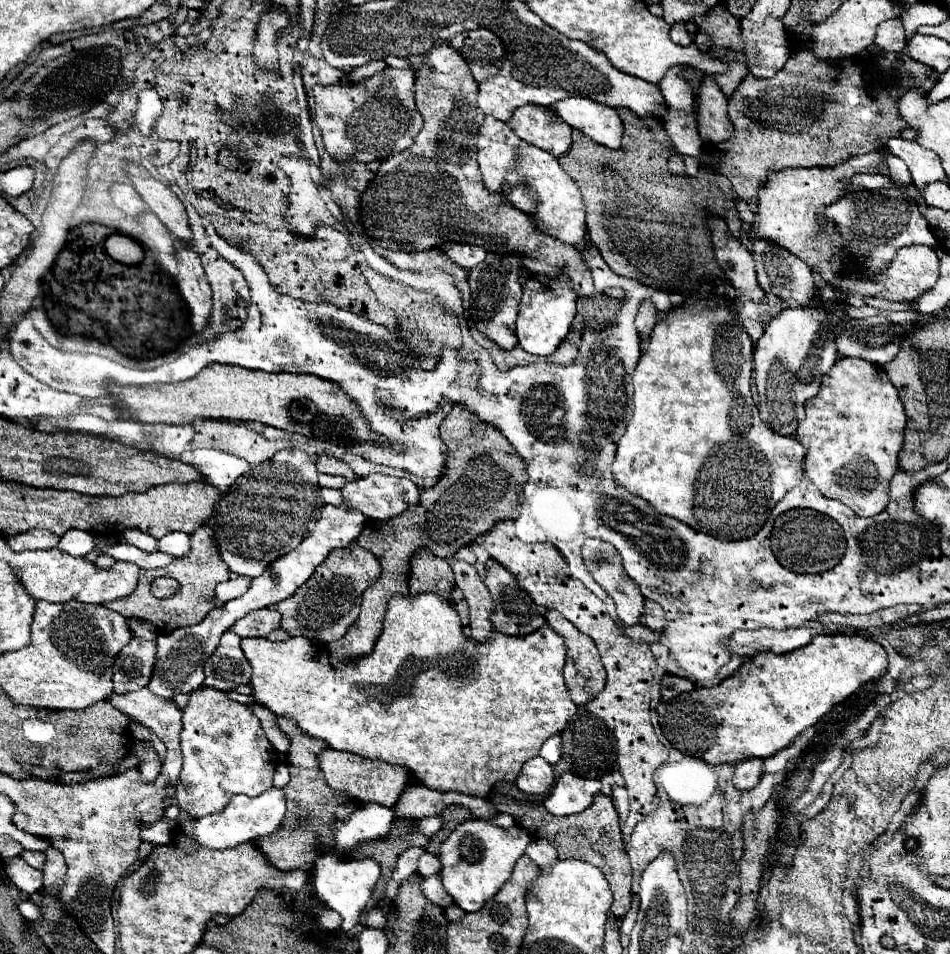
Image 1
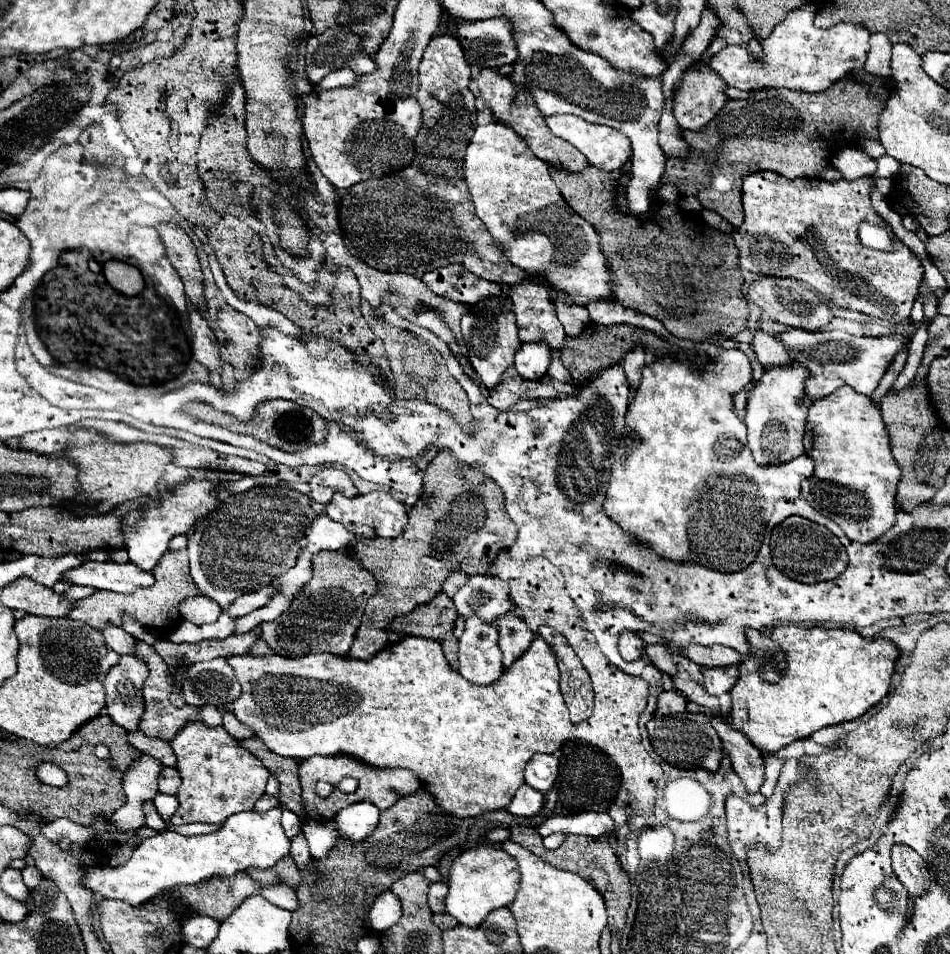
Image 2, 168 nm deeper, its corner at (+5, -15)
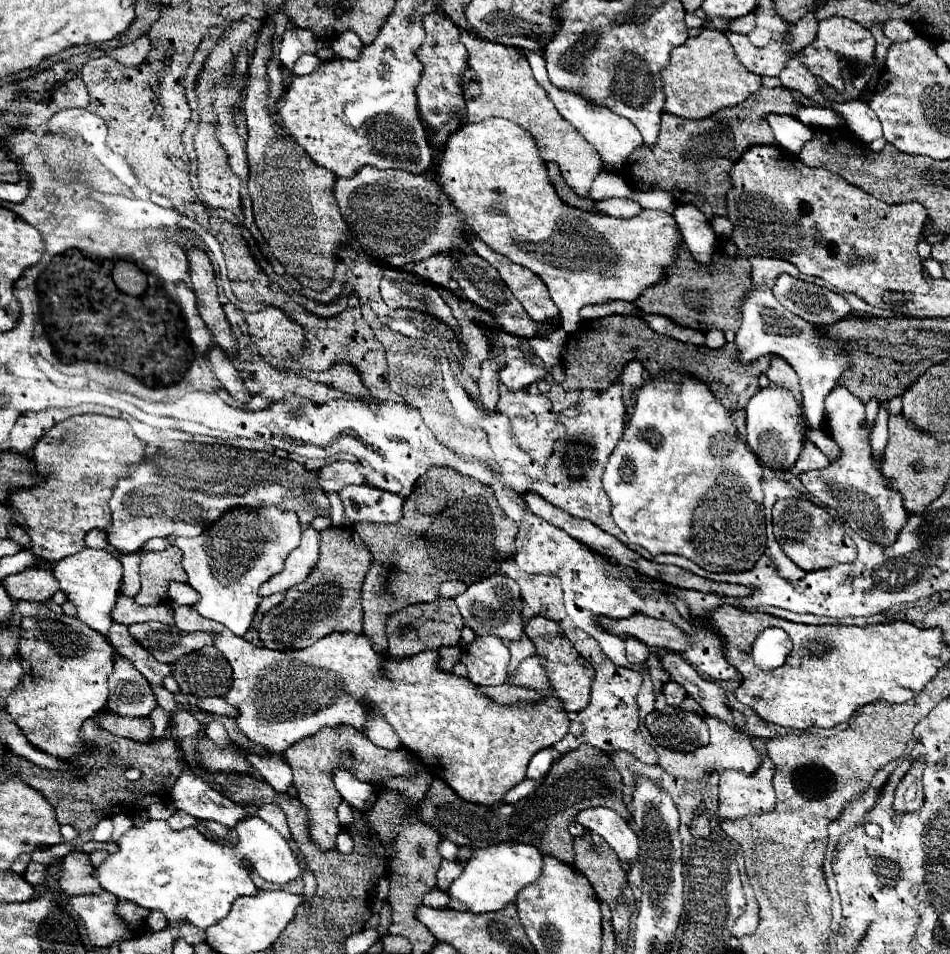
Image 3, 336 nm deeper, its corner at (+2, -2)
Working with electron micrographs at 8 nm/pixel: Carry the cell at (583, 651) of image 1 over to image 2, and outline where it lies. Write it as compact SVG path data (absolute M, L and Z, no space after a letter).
M539 627L537 633L551 645L557 657L557 665L561 671L559 689L563 693L565 705L569 707L571 721L573 723L585 721L593 711L593 687L589 673L585 671L585 667L581 665L581 661L577 659L577 655L573 653L573 649L569 647L567 639L561 633L557 633L551 627Z

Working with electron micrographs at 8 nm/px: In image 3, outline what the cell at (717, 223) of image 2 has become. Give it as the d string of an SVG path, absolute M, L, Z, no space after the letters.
M714 216L712 218L712 228L720 238L730 238L732 236L732 222L726 216Z

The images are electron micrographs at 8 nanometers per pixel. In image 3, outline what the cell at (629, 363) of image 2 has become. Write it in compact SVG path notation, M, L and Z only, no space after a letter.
M638 360L638 362L628 362L628 364L624 366L620 380L622 380L622 384L624 384L624 396L622 396L622 398L624 398L624 404L626 404L626 410L628 410L628 412L630 412L632 406L634 406L634 390L636 390L638 386L642 386L644 378L646 378L646 370L644 370L644 366L640 364L640 360Z

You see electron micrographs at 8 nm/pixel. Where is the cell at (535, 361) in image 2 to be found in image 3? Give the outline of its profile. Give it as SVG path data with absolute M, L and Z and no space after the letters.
M514 358L500 370L500 380L510 388L528 388L532 382L542 380L548 376L548 370L544 366L536 366L528 358Z

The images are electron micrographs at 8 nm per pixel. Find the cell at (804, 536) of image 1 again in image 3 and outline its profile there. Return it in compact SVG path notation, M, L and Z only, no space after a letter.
M786 498L774 504L774 536L784 554L802 570L822 570L856 558L856 546L844 532L842 520L804 498Z

